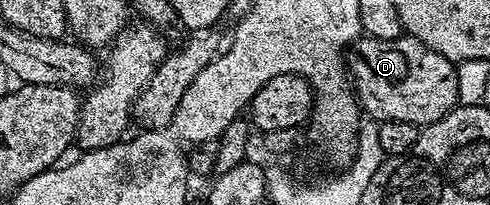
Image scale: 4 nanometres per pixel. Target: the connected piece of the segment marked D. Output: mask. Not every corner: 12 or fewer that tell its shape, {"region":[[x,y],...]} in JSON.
{"region":[[408,34],[349,58],[378,122],[424,126],[458,107],[454,61]]}

